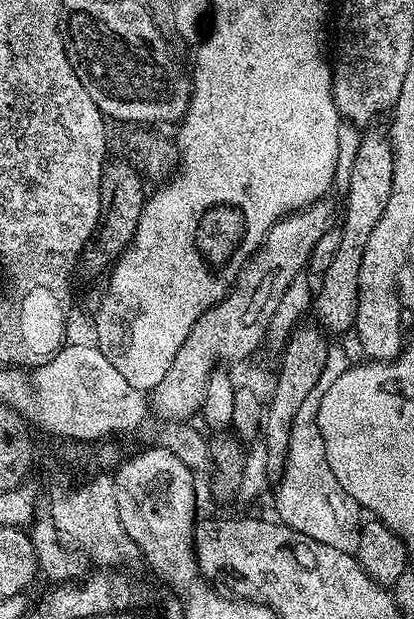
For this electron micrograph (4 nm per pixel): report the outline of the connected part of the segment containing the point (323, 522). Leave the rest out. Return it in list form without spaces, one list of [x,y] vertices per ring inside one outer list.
[[[318,394],[305,397],[293,421],[287,464],[277,479],[279,492],[275,495],[275,503],[279,506],[278,518],[297,533],[319,541],[321,545],[355,553],[359,549],[361,508],[344,493],[337,477],[333,477],[329,469],[329,461],[325,457],[325,441],[321,441],[315,424],[318,408]]]

